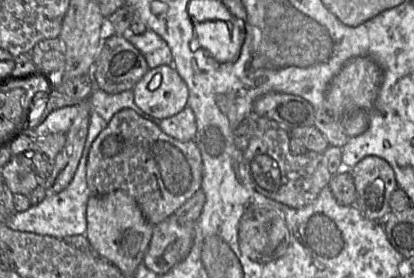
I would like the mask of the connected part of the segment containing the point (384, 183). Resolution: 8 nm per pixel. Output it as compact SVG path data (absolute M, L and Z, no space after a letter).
M367 156L351 171L357 198L354 205L362 215L374 222L385 224L392 213L390 199L398 188L394 170L384 159Z

